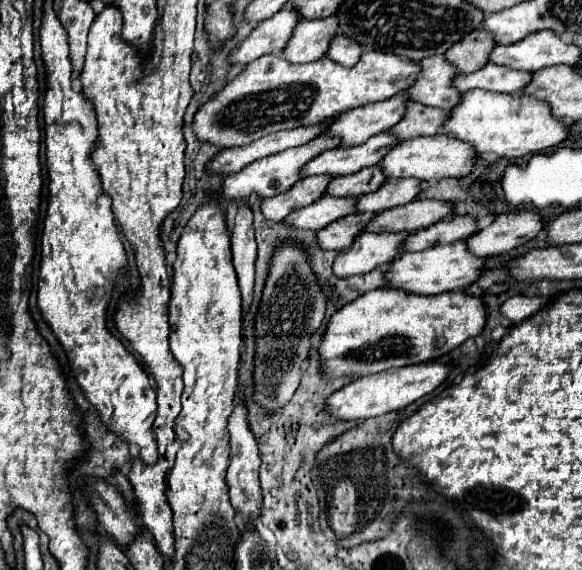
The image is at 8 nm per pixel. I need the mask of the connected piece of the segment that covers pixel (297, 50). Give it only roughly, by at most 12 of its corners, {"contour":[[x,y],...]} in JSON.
{"contour":[[336,17],[300,21],[282,49],[290,63],[324,57]]}

